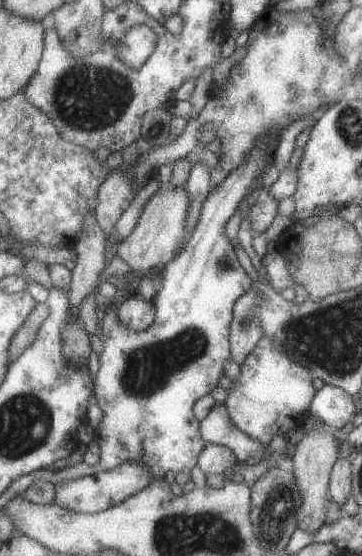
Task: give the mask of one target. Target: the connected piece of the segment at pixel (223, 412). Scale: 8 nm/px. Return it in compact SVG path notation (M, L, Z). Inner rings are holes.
M221 399L198 422L198 427L203 441L228 447L241 465L255 465L267 447L235 427Z

